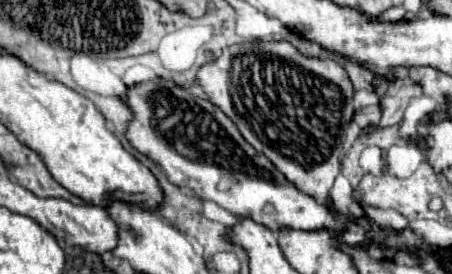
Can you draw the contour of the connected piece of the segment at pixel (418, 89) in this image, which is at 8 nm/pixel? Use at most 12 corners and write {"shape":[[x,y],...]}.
{"shape":[[416,81],[388,89],[382,97],[382,127],[398,125],[412,97],[422,95]]}

